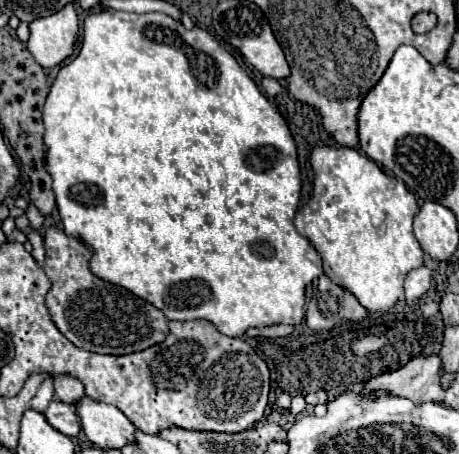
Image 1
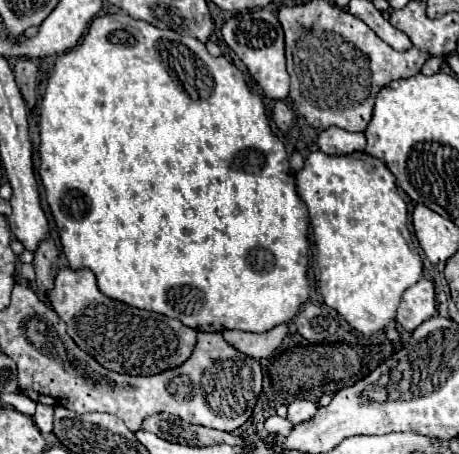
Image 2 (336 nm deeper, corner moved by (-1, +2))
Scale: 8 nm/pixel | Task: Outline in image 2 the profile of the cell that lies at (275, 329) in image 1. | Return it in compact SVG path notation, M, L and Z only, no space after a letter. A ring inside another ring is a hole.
M279 324L267 332L255 334L255 332L241 332L241 330L225 330L223 336L229 344L233 344L239 352L253 356L257 360L267 358L275 352L275 348L281 344L285 334L289 332L287 324Z

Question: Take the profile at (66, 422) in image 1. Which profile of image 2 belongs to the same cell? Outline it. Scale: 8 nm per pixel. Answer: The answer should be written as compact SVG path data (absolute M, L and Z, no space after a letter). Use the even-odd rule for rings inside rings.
M37 404L37 412L33 414L33 420L35 420L37 428L41 430L41 434L53 432L53 406Z

